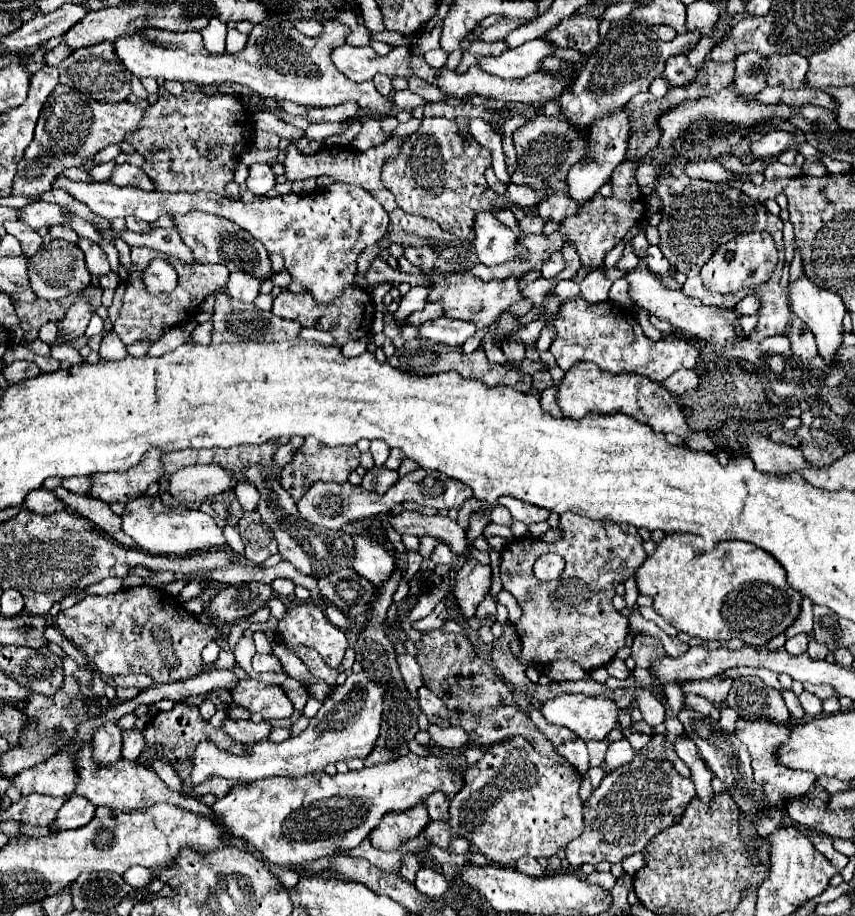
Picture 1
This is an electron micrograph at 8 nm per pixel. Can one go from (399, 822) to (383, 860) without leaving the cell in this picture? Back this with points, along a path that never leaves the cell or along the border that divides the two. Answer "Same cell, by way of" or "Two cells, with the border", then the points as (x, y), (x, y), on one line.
Two cells, with the border (368, 838), (375, 848), (392, 852), (398, 850), (409, 840), (418, 838), (424, 833), (431, 821)

